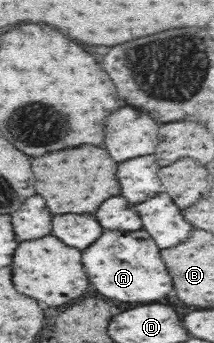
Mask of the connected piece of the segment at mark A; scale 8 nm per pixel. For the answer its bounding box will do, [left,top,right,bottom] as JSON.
[82,231,172,303]

